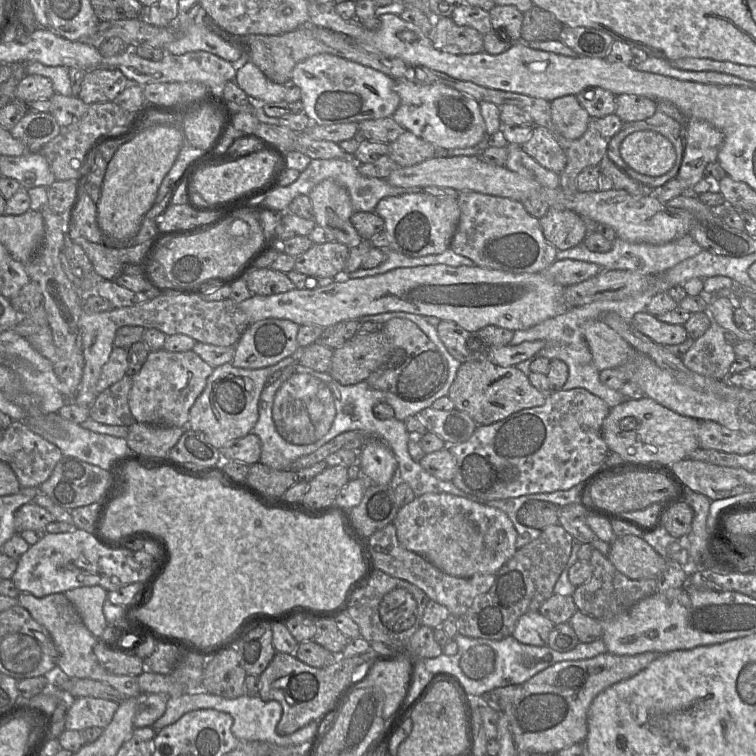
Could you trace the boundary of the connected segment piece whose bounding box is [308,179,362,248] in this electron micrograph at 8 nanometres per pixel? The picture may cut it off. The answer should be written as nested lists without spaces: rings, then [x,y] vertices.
[[[333,179],[318,183],[308,194],[317,226],[330,232],[335,241],[348,248],[357,246],[362,239],[351,224],[354,213],[347,189]]]

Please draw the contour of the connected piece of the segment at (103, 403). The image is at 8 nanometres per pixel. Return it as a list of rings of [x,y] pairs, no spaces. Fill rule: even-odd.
[[[125,375],[120,381],[98,393],[90,406],[90,418],[106,425],[127,426],[135,423],[129,408],[132,378]]]

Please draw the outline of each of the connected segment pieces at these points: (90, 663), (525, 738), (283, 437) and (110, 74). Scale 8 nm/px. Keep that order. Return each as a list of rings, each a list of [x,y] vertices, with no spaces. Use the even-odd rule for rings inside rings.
[[[21,592],[18,601],[19,605],[28,610],[33,619],[51,635],[58,650],[57,671],[55,674],[101,681],[123,693],[127,698],[137,697],[141,694],[138,676],[116,675],[101,666],[93,652],[98,638],[87,629],[76,608],[65,597],[64,593],[53,593],[37,598],[30,593]]]
[[[649,651],[635,655],[616,655],[609,652],[590,659],[556,663],[534,675],[521,686],[518,698],[504,711],[510,724],[517,750],[533,753],[556,753],[574,744],[583,743],[587,736],[588,710],[595,697],[608,687],[629,679],[645,669],[661,654]]]
[[[385,312],[382,314],[362,316],[356,320],[359,322],[359,324],[364,322],[375,322],[379,325],[383,325],[386,321],[392,318],[403,318],[413,322],[438,348],[439,352],[443,355],[448,364],[448,377],[443,388],[429,399],[424,399],[422,401],[411,401],[406,400],[405,398],[401,398],[391,392],[374,389],[370,387],[366,381],[362,381],[354,385],[344,386],[334,380],[329,375],[329,373],[320,373],[299,364],[290,365],[282,370],[279,370],[280,378],[273,383],[267,383],[260,395],[259,418],[251,431],[251,433],[257,435],[261,440],[260,462],[275,470],[290,469],[291,464],[295,460],[302,456],[313,453],[337,435],[346,431],[359,431],[364,432],[369,436],[379,438],[389,447],[398,462],[397,481],[406,482],[411,487],[416,497],[426,493],[449,493],[477,502],[474,500],[473,496],[459,489],[452,481],[443,481],[434,477],[425,469],[423,469],[419,462],[415,462],[412,459],[408,451],[409,432],[405,425],[405,420],[408,417],[411,415],[417,415],[425,408],[431,408],[435,400],[448,395],[449,388],[456,377],[461,362],[454,359],[449,354],[446,347],[439,338],[436,328],[427,322],[423,316],[408,312]],[[379,402],[385,402],[392,406],[395,412],[394,418],[387,420],[378,420],[375,418],[372,409],[373,406]]]
[[[118,69],[90,70],[83,78],[78,98],[88,105],[113,101],[130,83]]]

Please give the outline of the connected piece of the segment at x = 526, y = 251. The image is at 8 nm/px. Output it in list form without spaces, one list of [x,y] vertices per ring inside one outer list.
[[[471,190],[460,191],[457,197],[460,217],[449,249],[456,254],[472,260],[475,265],[510,273],[541,273],[555,260],[558,250],[544,237],[539,219],[531,216],[523,203],[494,195]]]

